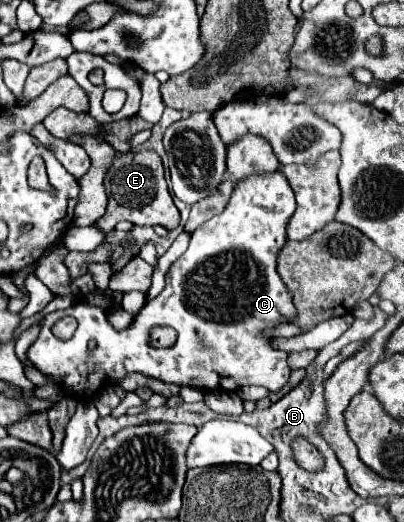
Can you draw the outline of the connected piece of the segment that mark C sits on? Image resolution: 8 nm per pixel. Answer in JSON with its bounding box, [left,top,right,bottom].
[28,167,296,397]

